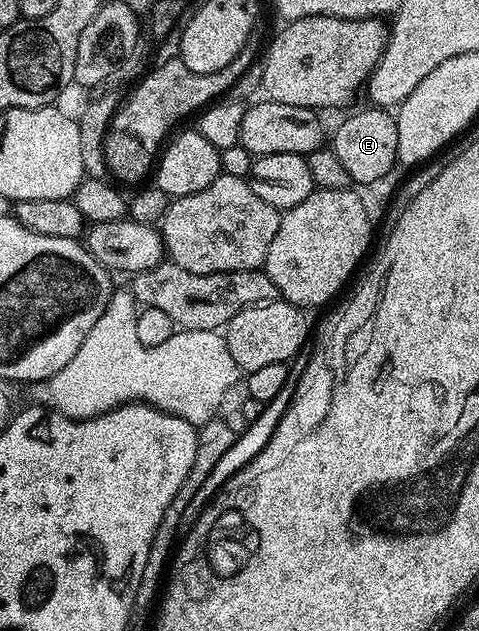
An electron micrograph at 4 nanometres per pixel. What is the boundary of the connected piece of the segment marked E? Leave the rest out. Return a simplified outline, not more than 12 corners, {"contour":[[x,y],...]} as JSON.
{"contour":[[385,107],[351,114],[331,148],[358,186],[398,164],[399,127]]}

